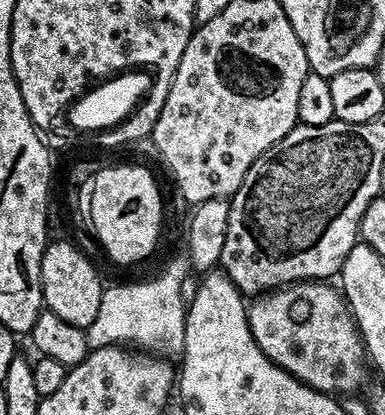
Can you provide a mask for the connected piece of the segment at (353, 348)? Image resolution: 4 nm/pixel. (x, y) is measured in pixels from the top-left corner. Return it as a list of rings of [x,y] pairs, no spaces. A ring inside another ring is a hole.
[[[298,281],[257,296],[247,306],[248,326],[262,351],[278,367],[320,393],[353,393],[364,385],[366,350],[343,292],[324,281]]]

